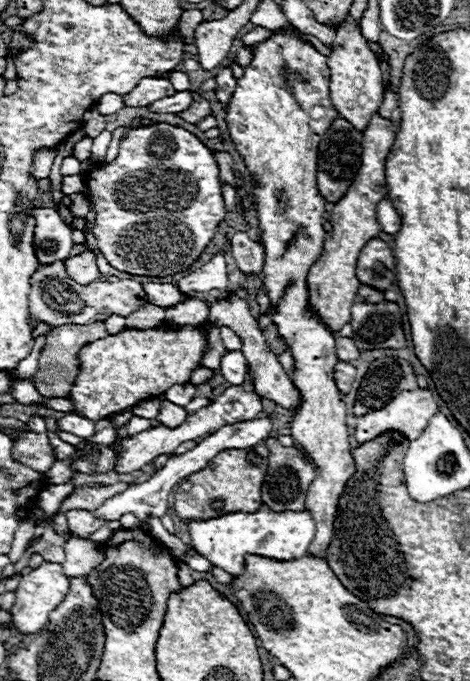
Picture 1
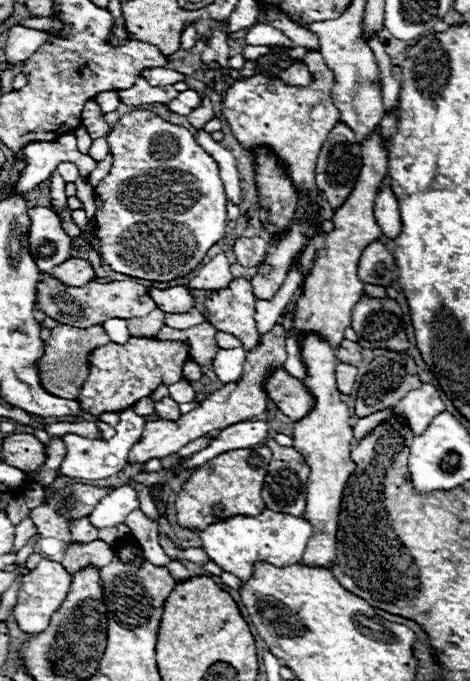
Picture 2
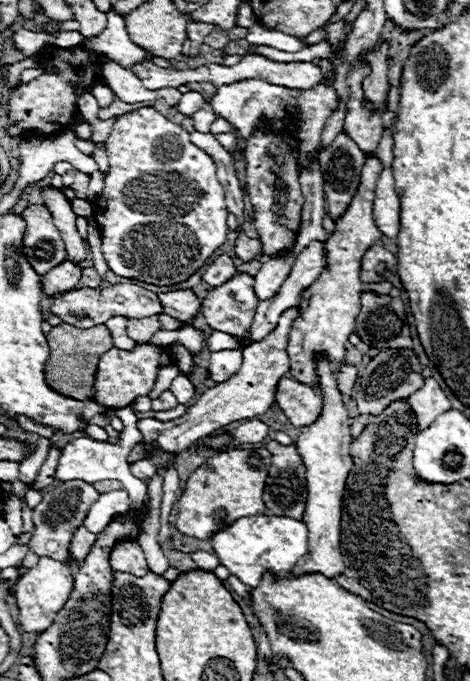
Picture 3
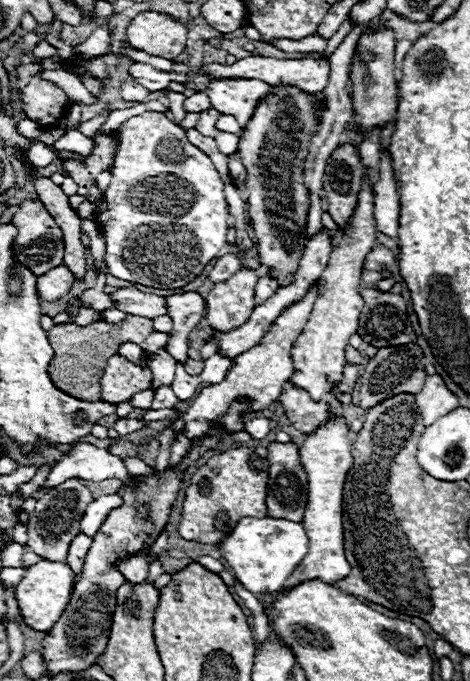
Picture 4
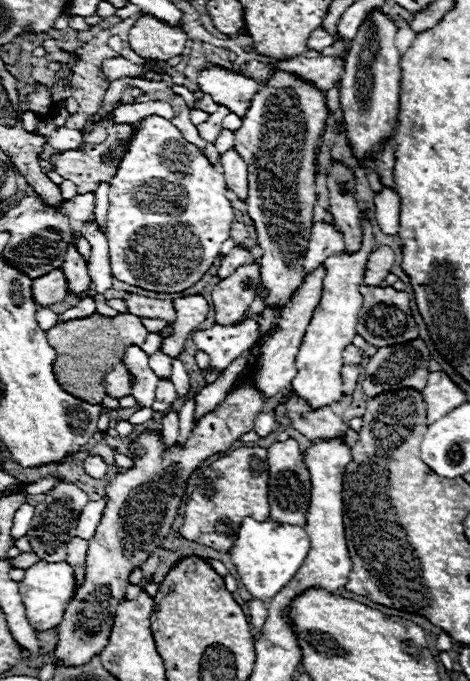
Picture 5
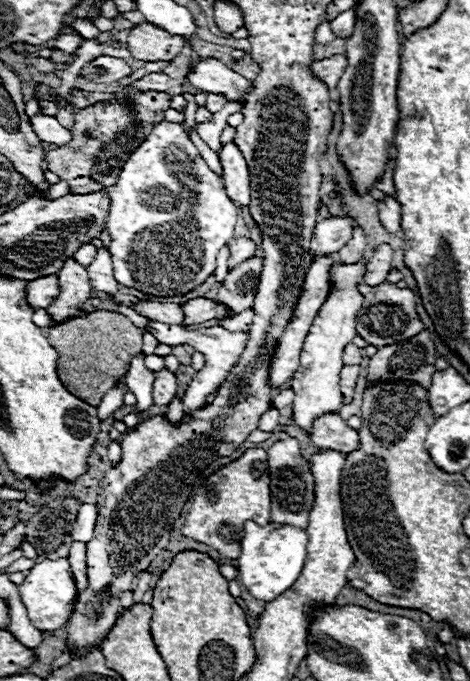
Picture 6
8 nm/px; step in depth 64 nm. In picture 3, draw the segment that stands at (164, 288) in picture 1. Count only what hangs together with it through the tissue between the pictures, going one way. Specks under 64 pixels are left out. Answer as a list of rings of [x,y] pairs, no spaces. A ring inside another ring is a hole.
[[[192,290],[166,292],[166,294],[158,294],[158,298],[160,298],[160,304],[164,306],[164,314],[180,322],[188,322],[196,318],[200,310],[200,298]]]

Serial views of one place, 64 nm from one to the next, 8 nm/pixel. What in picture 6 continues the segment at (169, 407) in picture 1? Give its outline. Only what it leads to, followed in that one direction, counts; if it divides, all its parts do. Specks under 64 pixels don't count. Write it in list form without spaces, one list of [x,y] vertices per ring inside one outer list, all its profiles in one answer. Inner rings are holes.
[[[168,368],[156,372],[154,388],[152,388],[154,404],[158,404],[158,406],[162,406],[162,404],[170,404],[170,400],[176,396],[176,390],[178,390],[176,376],[174,376]]]

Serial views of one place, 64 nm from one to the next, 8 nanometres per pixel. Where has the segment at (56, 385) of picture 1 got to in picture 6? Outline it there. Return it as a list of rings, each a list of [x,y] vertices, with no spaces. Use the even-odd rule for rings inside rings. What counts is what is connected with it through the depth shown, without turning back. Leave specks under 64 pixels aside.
[[[94,310],[82,318],[70,320],[48,330],[48,342],[60,354],[58,374],[66,390],[80,400],[94,398],[90,406],[100,406],[104,394],[126,376],[128,366],[136,354],[142,352],[144,330],[136,328],[126,316],[108,310]]]

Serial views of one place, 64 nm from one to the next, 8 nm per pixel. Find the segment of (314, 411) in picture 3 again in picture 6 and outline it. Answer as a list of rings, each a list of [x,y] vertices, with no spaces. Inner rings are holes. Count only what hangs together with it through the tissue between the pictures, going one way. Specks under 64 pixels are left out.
[[[338,414],[320,416],[312,426],[310,440],[322,450],[336,450],[342,454],[350,454],[360,448],[358,432],[346,426],[346,422]]]

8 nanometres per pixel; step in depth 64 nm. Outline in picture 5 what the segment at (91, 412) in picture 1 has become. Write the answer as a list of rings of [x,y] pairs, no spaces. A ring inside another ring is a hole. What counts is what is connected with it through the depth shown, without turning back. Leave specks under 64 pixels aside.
[[[124,364],[116,366],[106,376],[106,386],[108,386],[108,394],[114,398],[122,398],[122,396],[130,394],[130,380],[128,380],[128,370]]]

